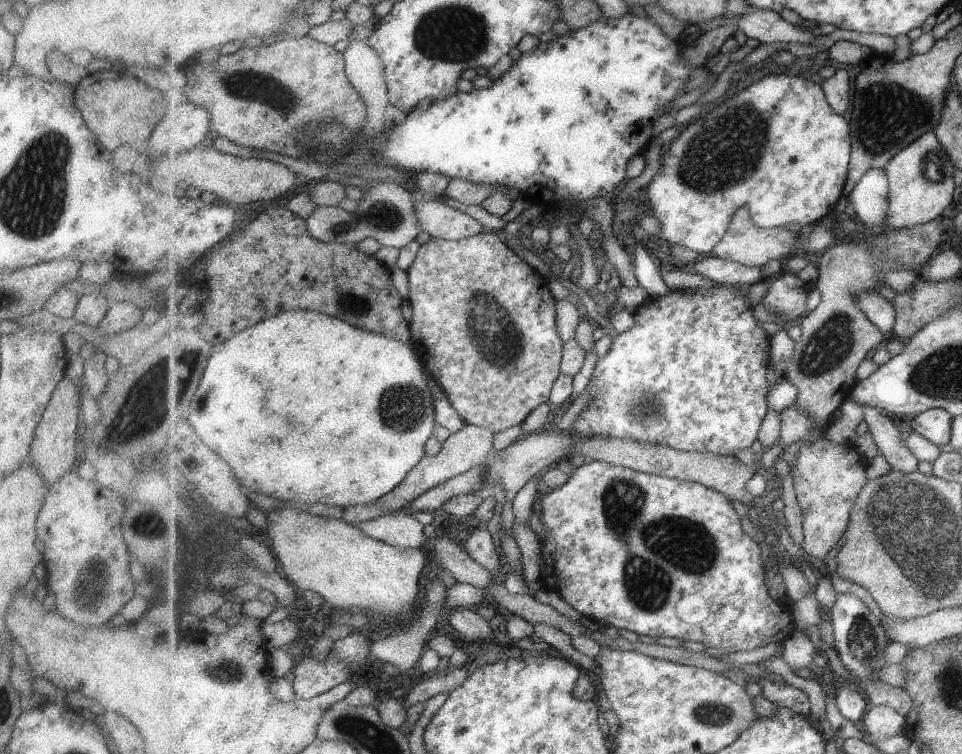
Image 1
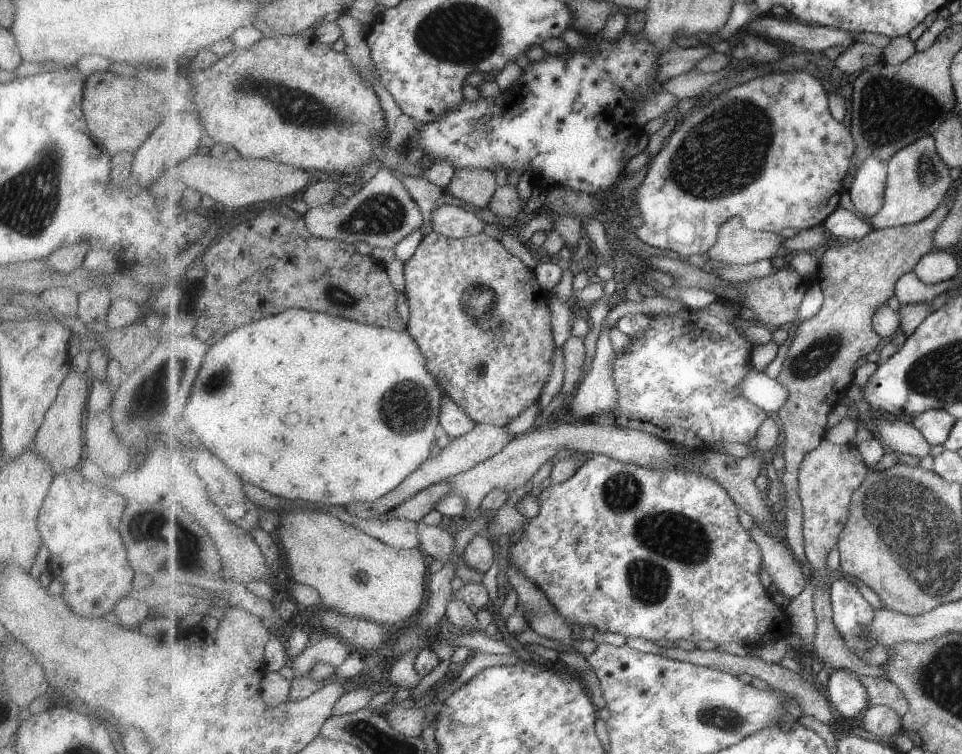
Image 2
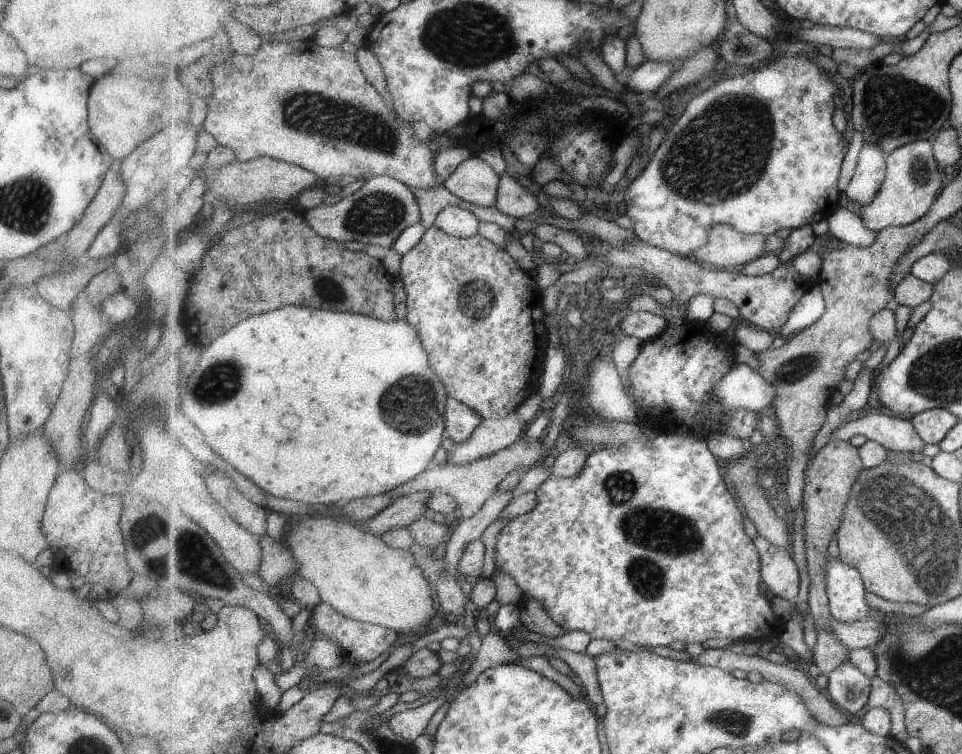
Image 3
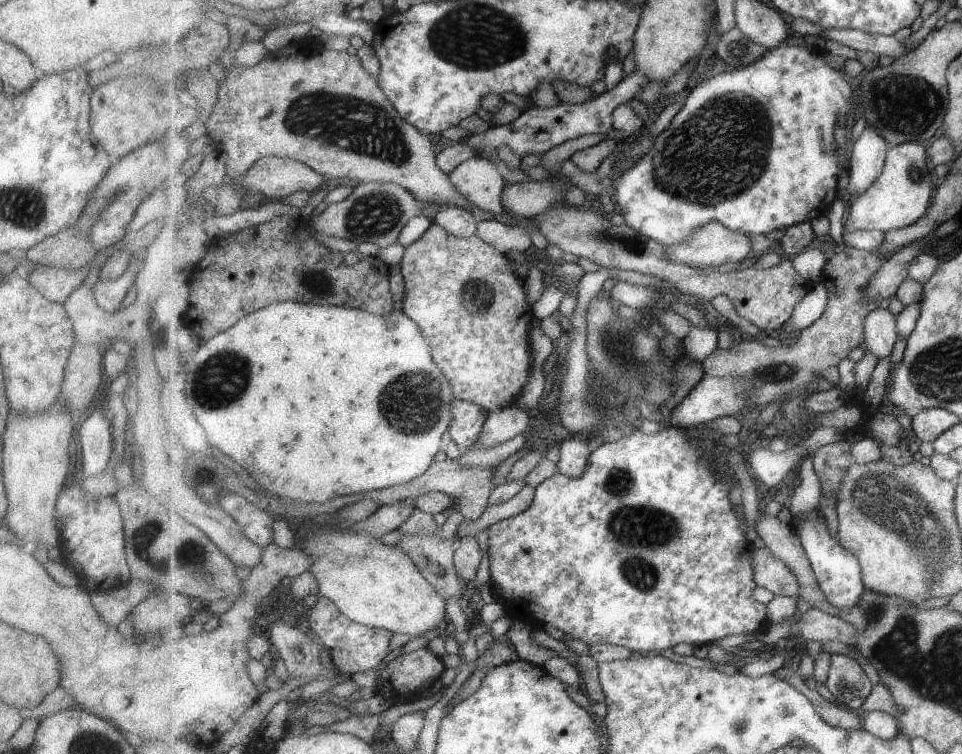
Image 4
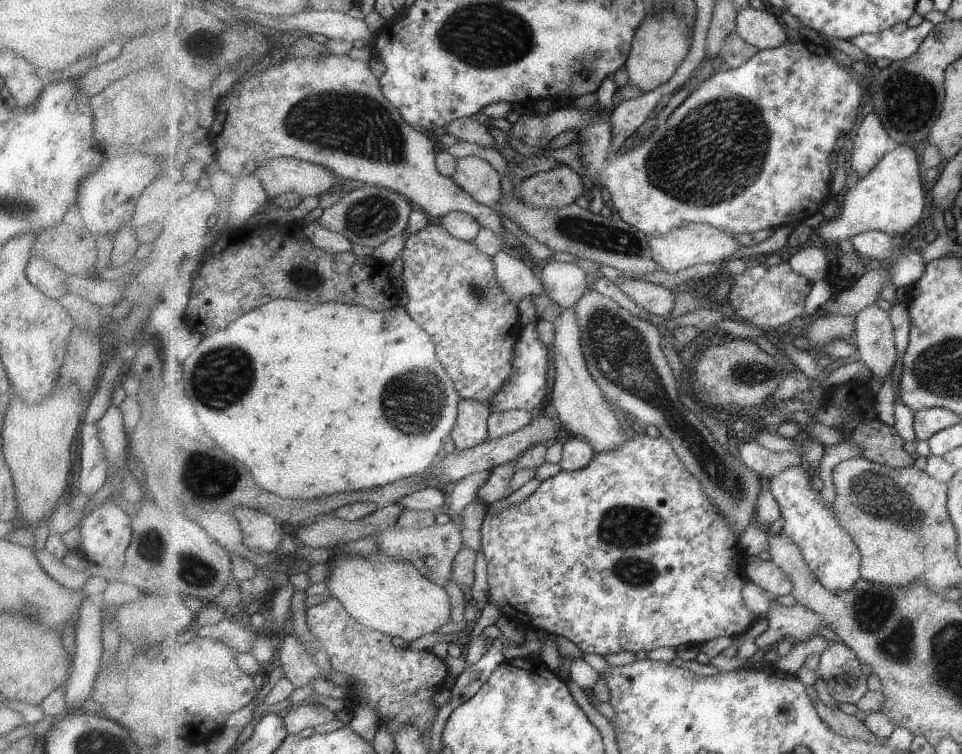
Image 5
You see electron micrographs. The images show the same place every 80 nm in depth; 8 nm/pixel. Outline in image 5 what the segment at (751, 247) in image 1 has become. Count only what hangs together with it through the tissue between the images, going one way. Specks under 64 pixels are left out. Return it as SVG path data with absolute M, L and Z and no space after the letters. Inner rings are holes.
M685 223L667 235L648 235L648 239L652 248L652 257L664 266L664 272L669 273L697 264L725 261L741 248L741 244L731 233L707 223Z

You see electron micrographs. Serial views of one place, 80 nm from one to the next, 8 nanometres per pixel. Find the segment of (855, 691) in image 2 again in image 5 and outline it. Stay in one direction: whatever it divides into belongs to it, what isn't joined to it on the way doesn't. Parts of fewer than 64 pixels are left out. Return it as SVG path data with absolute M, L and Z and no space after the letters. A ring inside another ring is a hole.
M828 643L827 649L821 653L816 673L828 681L831 694L839 703L856 705L870 691L869 678L863 672L862 660L851 647L842 643Z

